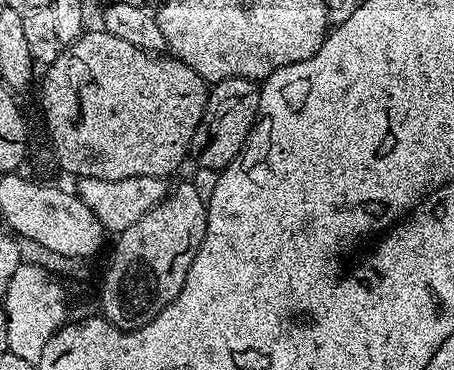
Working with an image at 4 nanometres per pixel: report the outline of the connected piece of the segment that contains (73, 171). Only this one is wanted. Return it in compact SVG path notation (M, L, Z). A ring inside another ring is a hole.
M103 30L85 31L83 36L76 39L71 46L61 51L60 57L53 64L47 65L44 76L44 116L48 119L48 132L52 135L51 147L54 149L56 163L61 169L68 171L75 178L102 178L103 180L121 180L122 178L134 178L135 176L163 176L171 177L171 172L188 156L188 148L193 147L198 133L206 120L208 112L209 81L203 80L197 72L190 70L190 66L172 62L172 65L164 72L169 57L164 54L153 54L138 50L130 42L122 42L122 38L114 38L114 34Z

